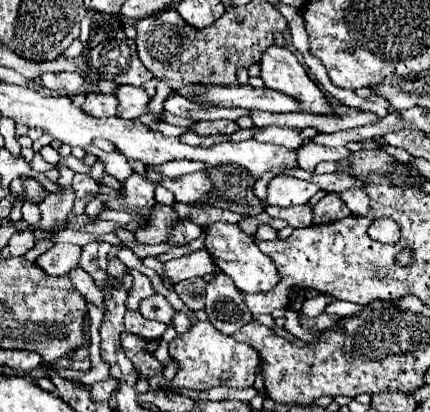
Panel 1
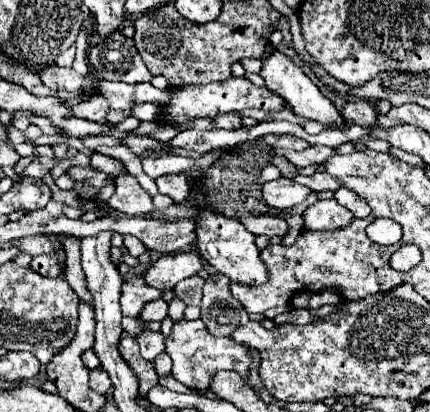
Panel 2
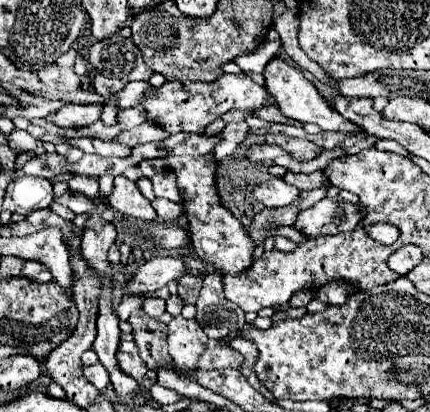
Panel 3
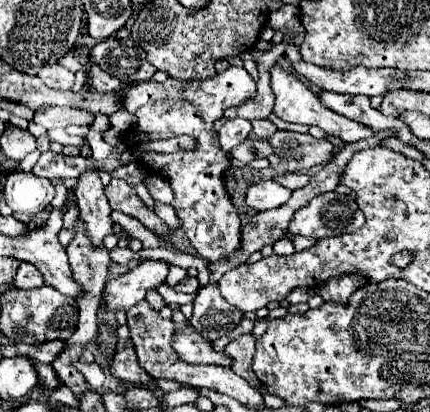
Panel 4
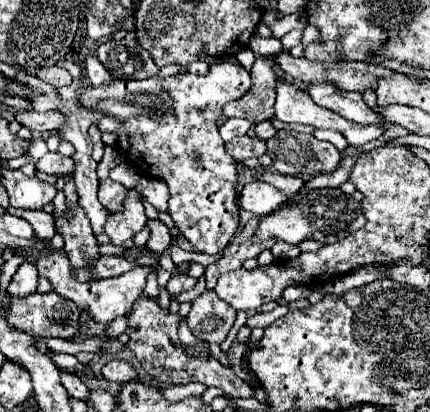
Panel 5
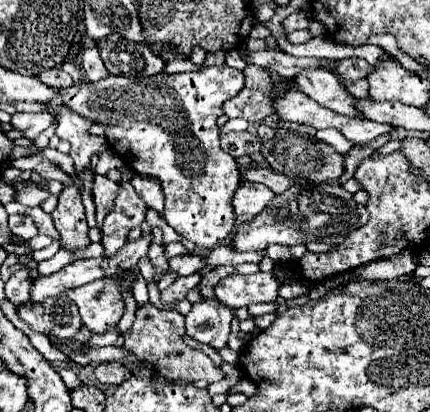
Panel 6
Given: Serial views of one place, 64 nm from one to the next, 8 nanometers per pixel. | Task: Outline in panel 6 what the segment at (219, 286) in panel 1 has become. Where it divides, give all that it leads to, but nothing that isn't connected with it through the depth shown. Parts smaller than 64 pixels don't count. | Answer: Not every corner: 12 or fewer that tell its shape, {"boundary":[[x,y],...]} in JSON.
{"boundary":[[200,300],[186,314],[186,334],[220,350],[232,308]]}

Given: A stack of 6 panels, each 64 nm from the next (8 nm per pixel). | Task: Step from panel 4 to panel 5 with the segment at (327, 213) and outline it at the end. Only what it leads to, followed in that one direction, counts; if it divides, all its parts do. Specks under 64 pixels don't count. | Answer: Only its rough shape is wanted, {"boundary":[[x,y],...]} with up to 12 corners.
{"boundary":[[340,188],[298,192],[262,216],[252,242],[336,244],[362,228]]}

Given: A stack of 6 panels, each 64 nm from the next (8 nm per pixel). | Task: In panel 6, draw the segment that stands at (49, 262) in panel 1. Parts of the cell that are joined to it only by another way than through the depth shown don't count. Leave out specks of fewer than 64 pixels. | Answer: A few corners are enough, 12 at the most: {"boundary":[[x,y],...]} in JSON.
{"boundary":[[28,268],[10,276],[4,286],[6,300],[20,306],[28,300]]}

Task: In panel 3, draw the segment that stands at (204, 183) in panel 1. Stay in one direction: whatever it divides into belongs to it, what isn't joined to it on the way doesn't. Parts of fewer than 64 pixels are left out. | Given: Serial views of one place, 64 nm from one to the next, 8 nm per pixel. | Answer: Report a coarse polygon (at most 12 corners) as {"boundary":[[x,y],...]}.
{"boundary":[[172,172],[150,178],[156,198],[180,202]]}

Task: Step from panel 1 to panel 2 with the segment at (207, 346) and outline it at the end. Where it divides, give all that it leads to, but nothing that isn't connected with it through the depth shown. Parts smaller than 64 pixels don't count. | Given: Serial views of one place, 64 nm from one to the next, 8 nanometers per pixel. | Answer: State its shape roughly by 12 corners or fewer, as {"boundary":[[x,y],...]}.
{"boundary":[[200,320],[166,338],[172,376],[208,388],[218,370],[248,378],[248,348],[208,336]]}

